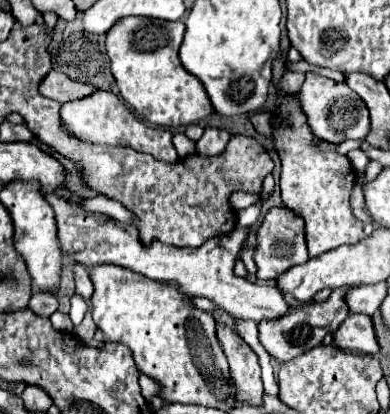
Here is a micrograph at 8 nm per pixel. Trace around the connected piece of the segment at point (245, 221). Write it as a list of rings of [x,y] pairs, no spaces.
[[[251,205],[247,209],[241,209],[237,211],[237,229],[245,229],[245,227],[253,227],[259,223],[259,217],[261,217],[261,207],[259,205]]]

